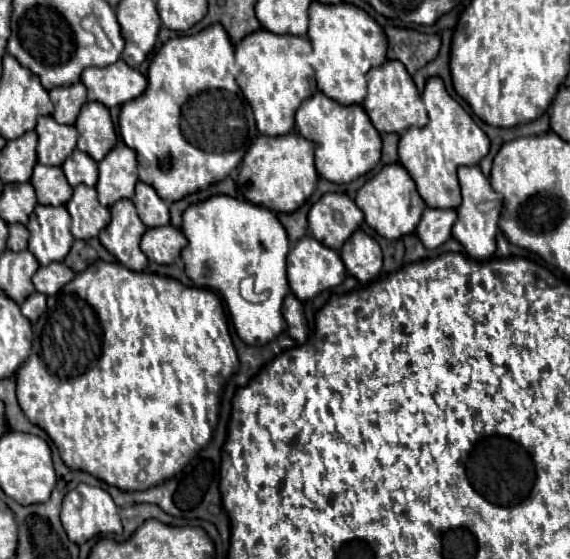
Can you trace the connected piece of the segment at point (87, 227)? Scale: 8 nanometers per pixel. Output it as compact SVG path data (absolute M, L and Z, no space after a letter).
M85 184L73 188L73 196L65 206L73 218L71 234L81 240L97 236L111 220L109 208L101 206L97 200L97 190Z

